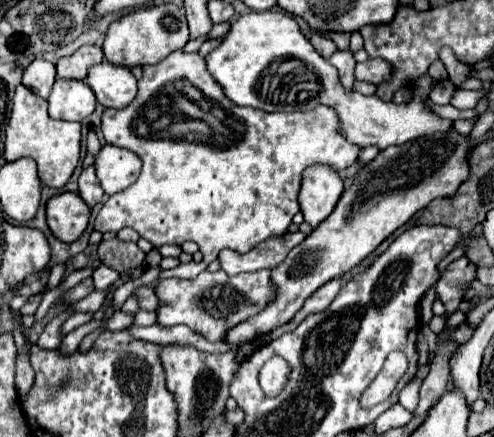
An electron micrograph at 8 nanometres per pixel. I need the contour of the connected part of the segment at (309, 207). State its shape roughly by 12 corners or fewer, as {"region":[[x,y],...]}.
{"region":[[327,166],[303,172],[299,206],[317,228],[337,206],[343,180]]}

